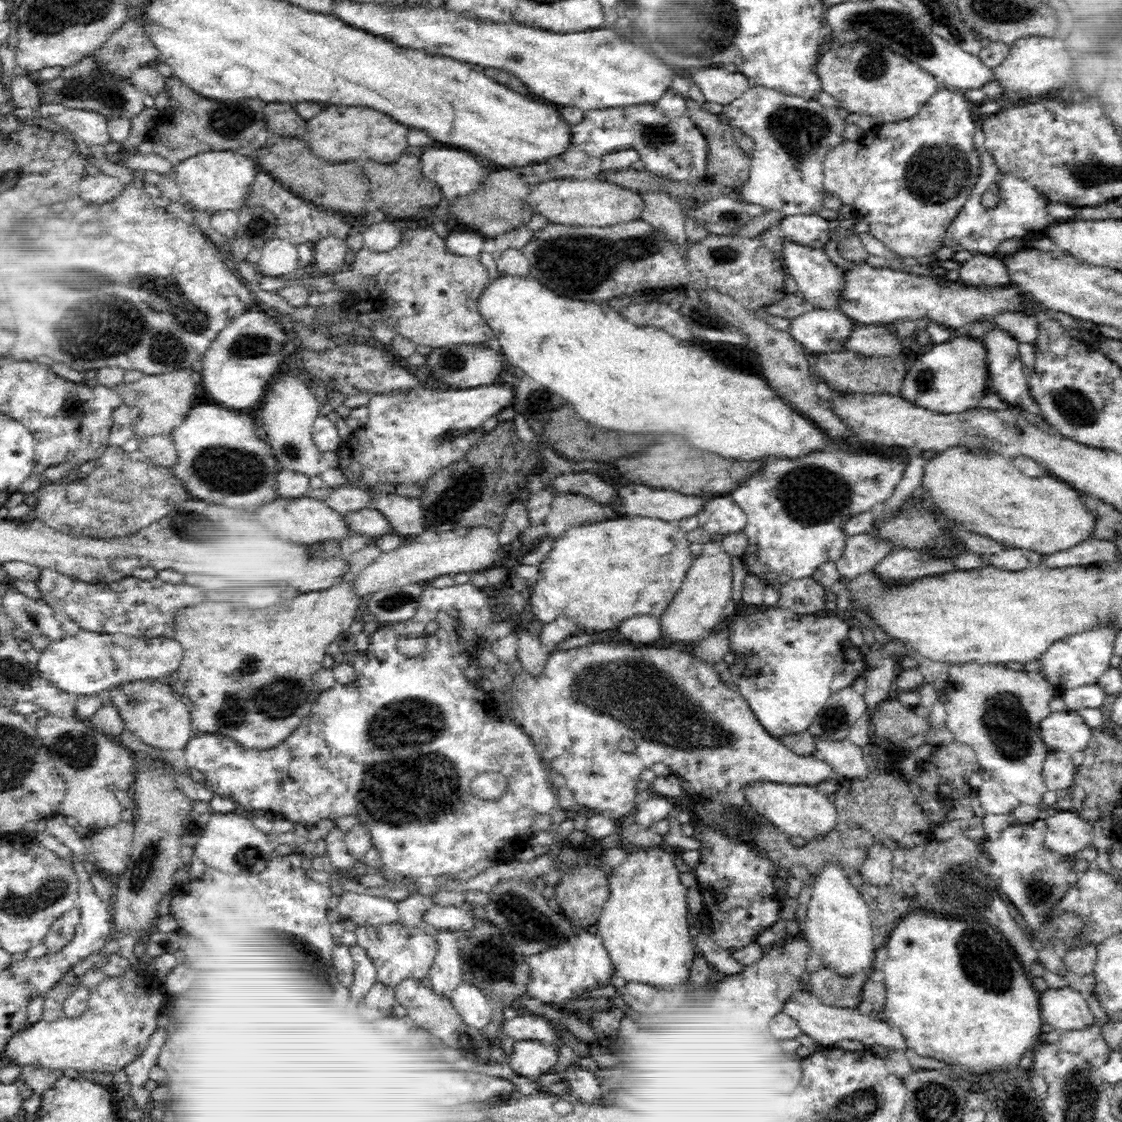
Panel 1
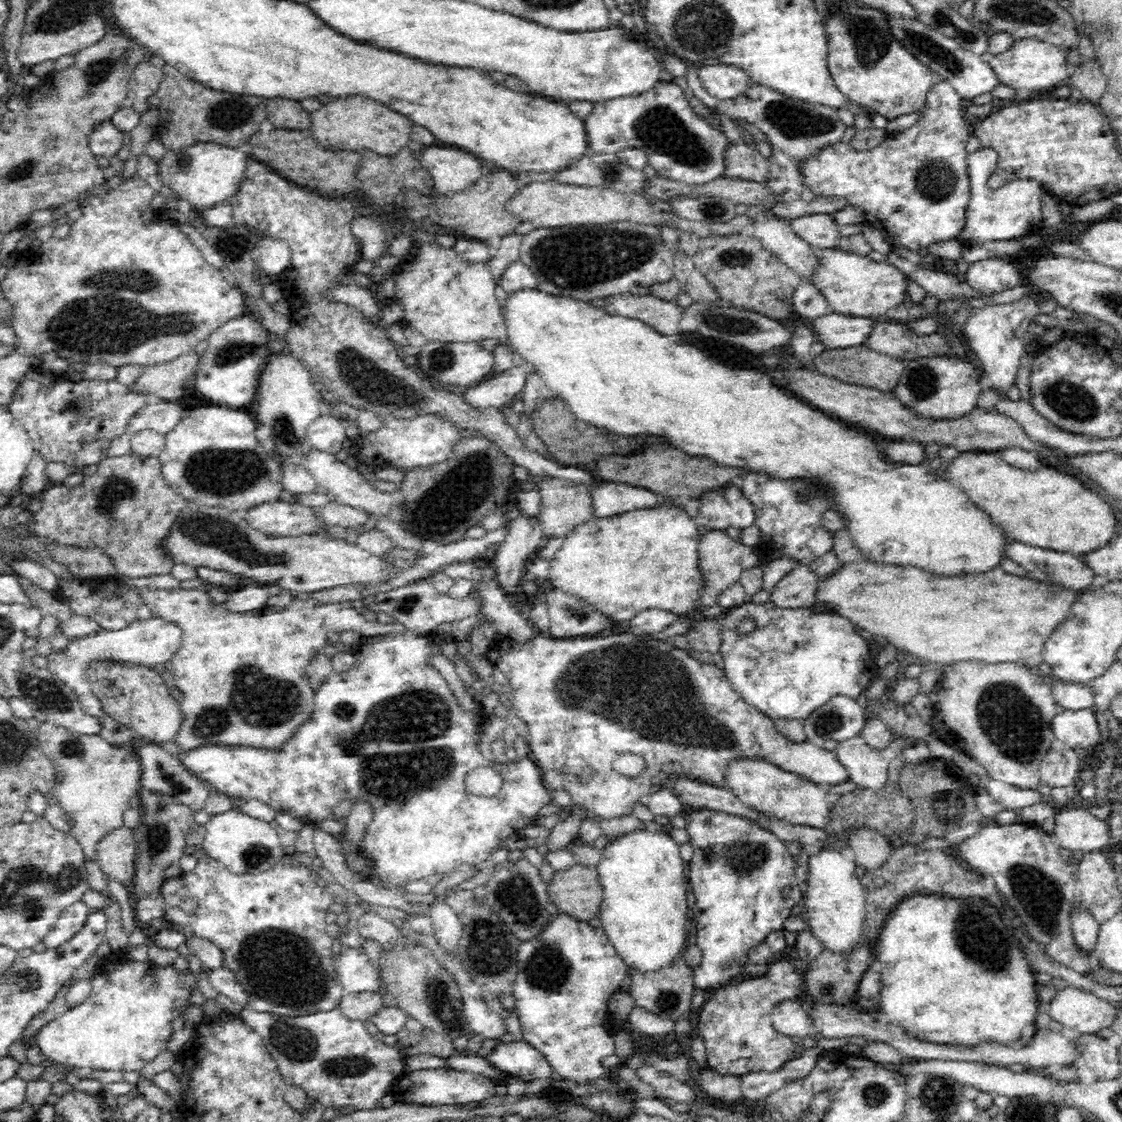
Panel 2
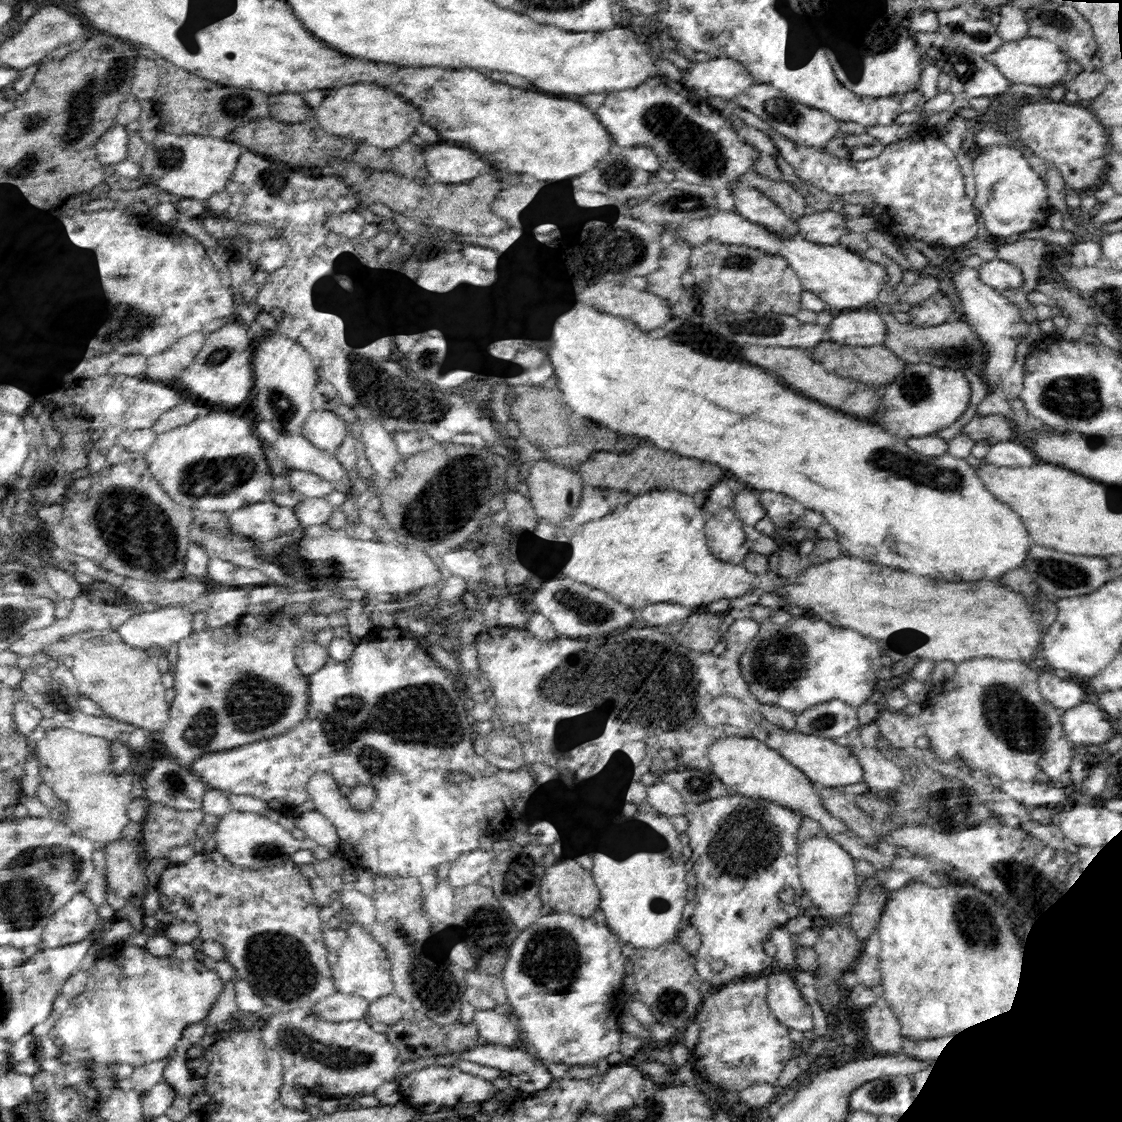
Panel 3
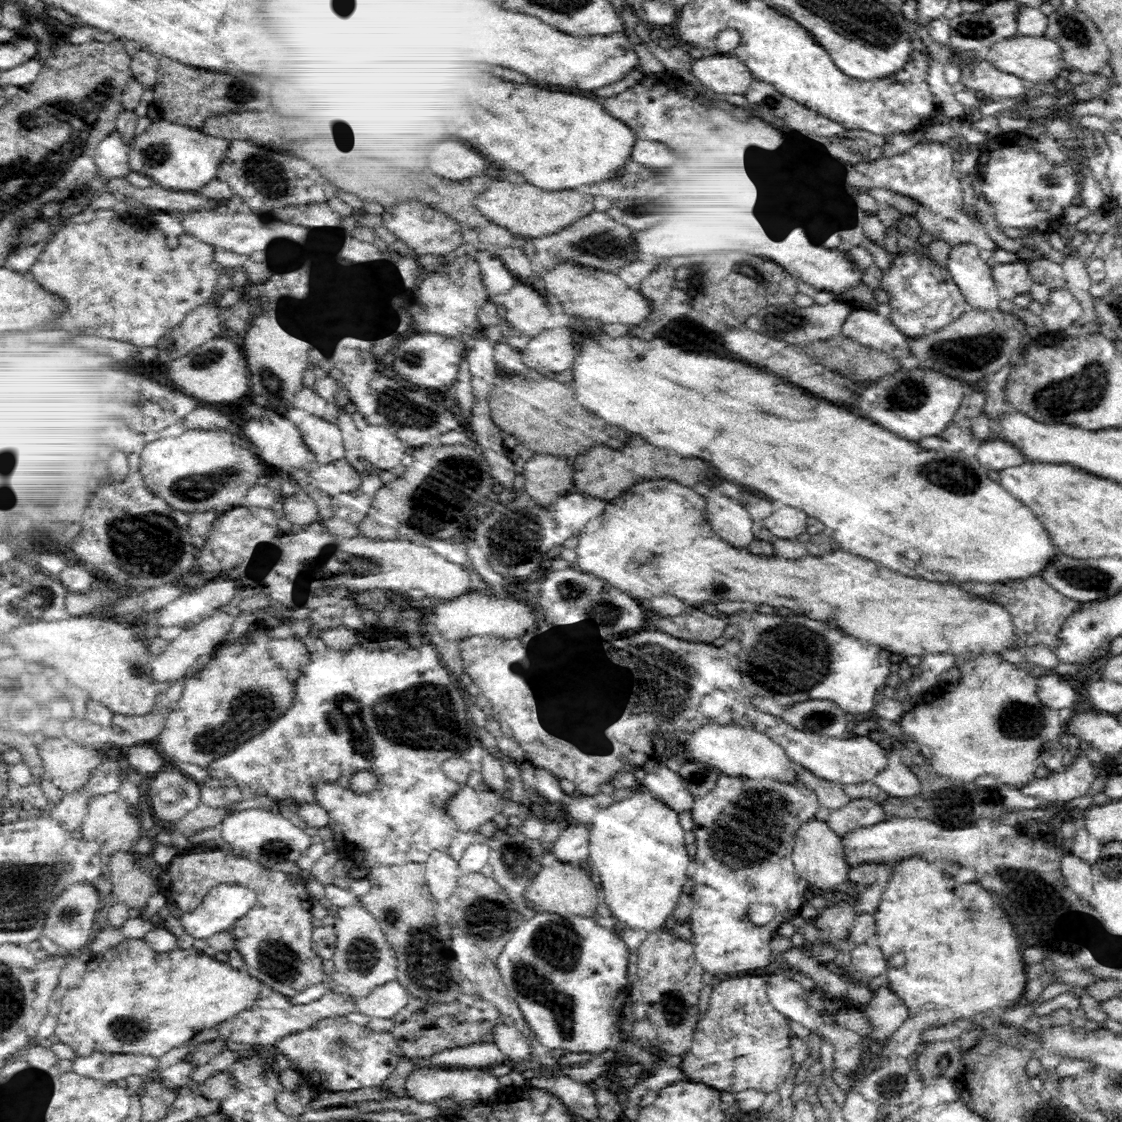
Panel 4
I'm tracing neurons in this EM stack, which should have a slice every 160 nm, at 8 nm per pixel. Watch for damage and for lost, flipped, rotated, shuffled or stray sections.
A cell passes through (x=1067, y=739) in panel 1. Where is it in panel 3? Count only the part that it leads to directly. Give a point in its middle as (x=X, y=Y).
(x=1085, y=725)

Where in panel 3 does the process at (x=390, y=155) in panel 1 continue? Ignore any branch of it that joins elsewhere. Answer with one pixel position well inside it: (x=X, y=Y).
(x=368, y=112)

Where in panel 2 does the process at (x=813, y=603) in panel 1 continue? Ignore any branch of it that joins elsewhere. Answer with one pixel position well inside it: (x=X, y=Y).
(x=796, y=589)

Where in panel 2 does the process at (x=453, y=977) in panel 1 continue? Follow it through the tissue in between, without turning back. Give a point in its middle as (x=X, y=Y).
(x=449, y=929)

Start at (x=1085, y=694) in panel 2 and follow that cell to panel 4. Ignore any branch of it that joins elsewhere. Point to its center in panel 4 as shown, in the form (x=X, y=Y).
(x=1053, y=692)

